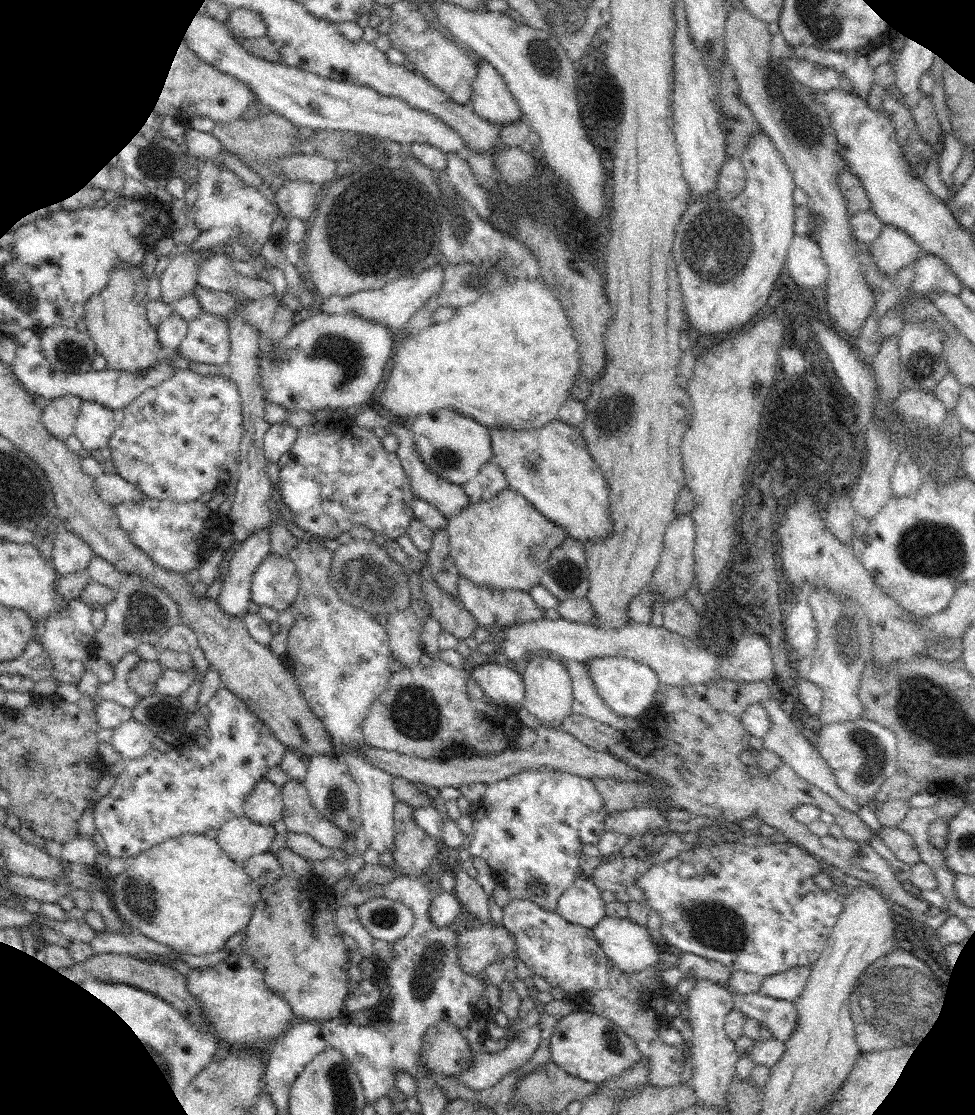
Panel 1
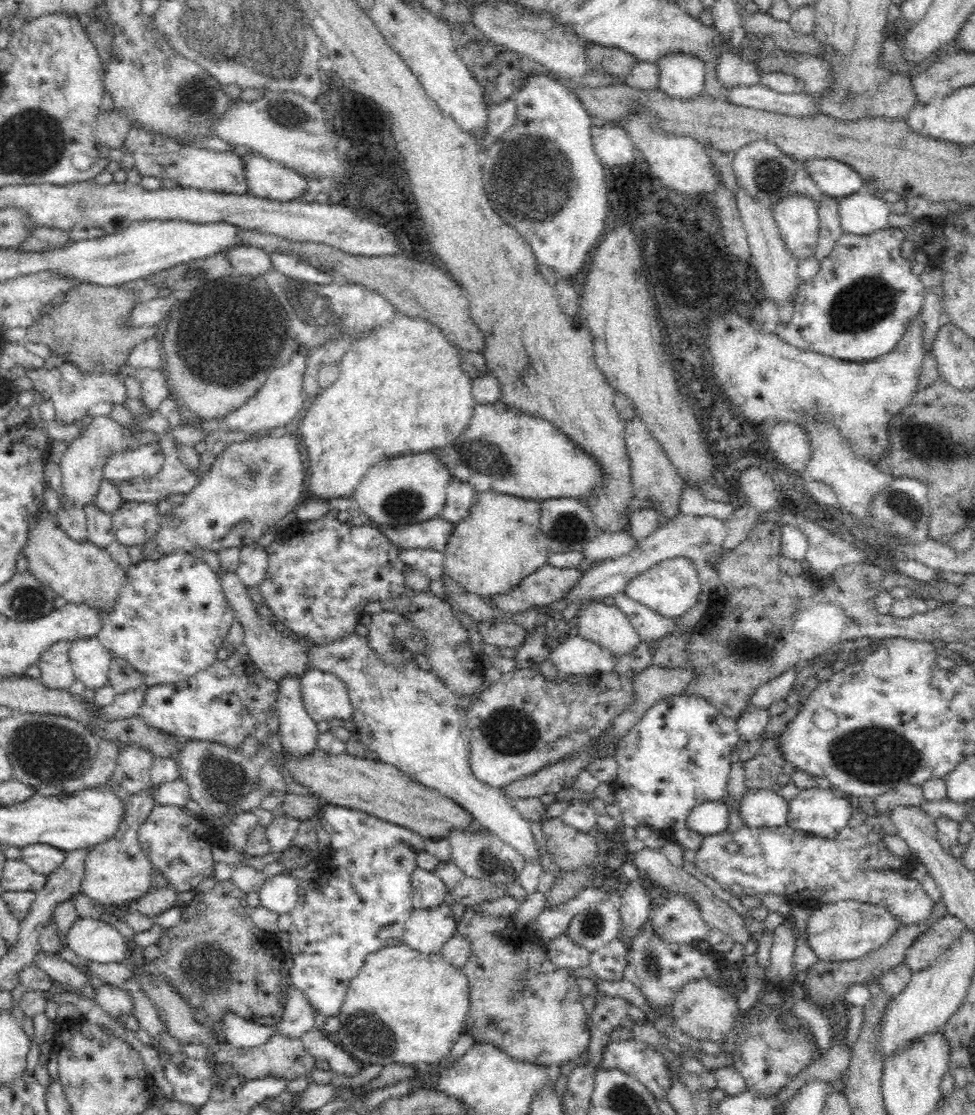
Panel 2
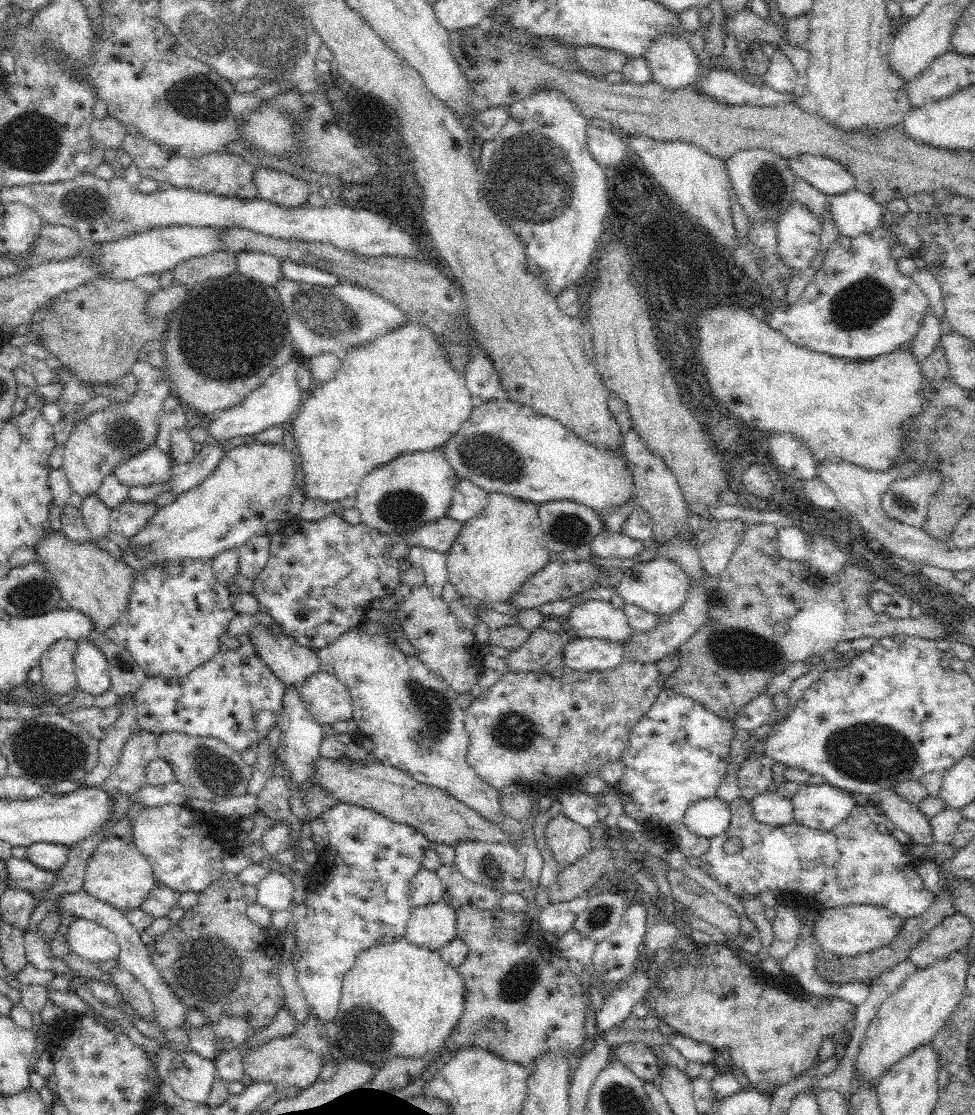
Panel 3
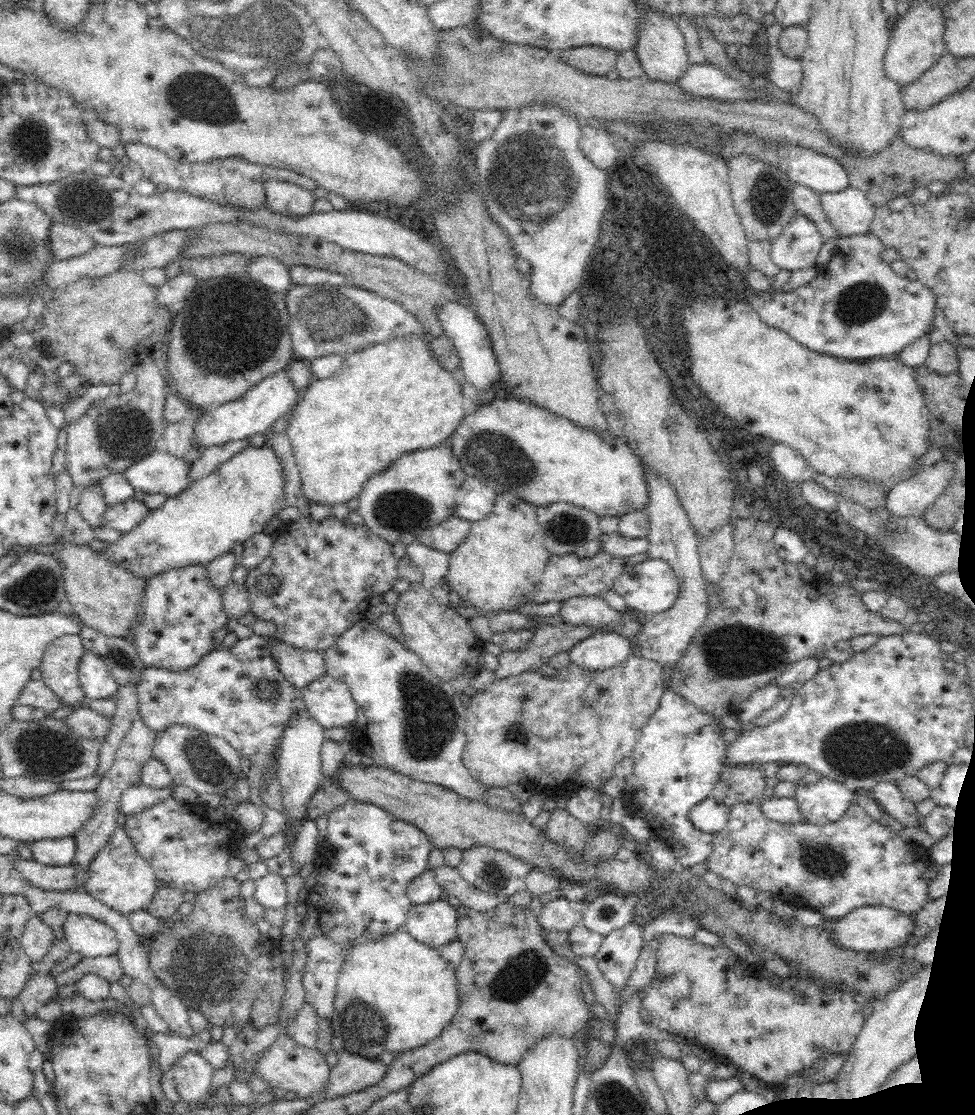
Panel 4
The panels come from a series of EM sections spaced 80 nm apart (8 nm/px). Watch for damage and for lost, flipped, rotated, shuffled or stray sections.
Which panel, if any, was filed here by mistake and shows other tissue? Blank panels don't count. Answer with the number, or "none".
none

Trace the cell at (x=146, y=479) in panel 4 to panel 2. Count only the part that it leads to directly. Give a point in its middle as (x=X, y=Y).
(x=143, y=462)

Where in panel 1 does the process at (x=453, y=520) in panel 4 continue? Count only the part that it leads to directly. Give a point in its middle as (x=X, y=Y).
(x=448, y=499)

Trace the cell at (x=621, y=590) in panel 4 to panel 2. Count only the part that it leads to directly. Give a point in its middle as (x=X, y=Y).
(x=672, y=588)

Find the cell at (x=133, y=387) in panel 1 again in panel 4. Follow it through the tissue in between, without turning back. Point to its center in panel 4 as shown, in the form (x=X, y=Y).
(x=10, y=647)

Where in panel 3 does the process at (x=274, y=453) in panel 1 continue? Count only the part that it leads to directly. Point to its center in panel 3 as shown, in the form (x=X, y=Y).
(x=254, y=555)

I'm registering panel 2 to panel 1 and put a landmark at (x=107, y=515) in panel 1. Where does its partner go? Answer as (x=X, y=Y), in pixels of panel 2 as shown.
(x=145, y=723)

